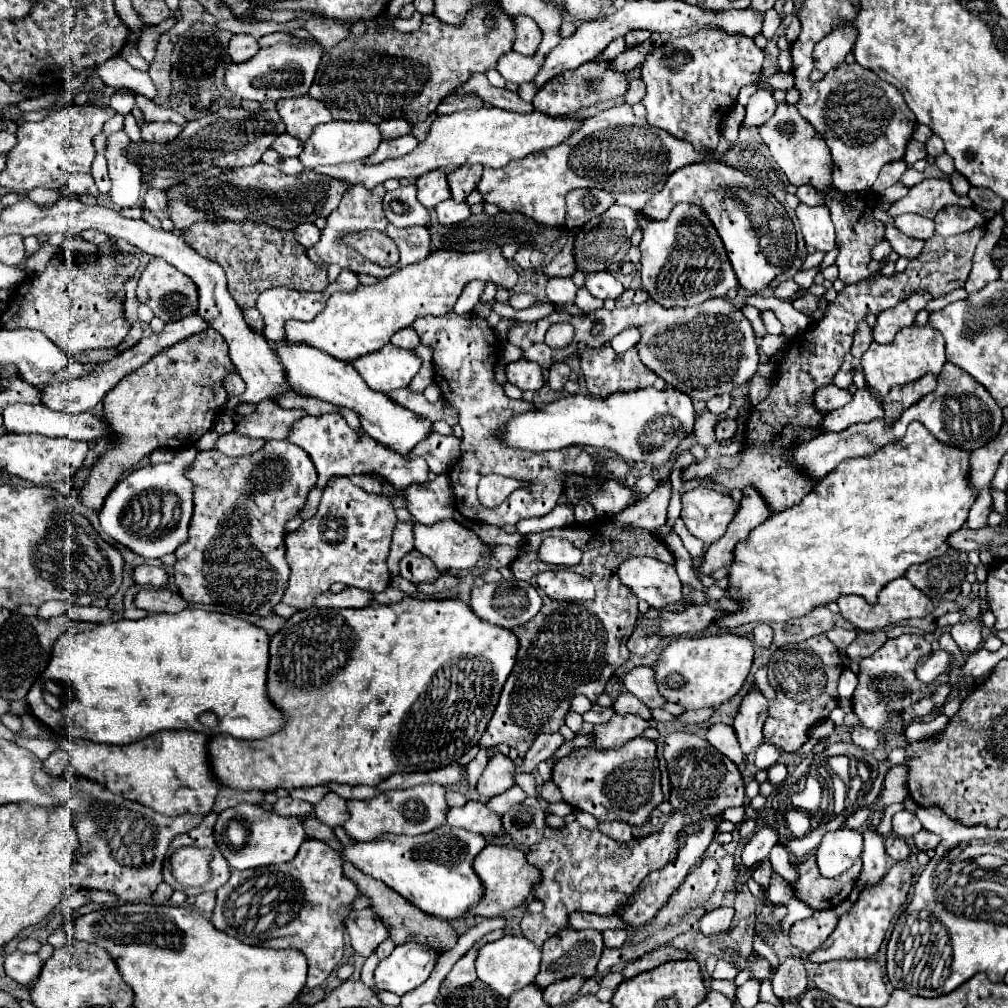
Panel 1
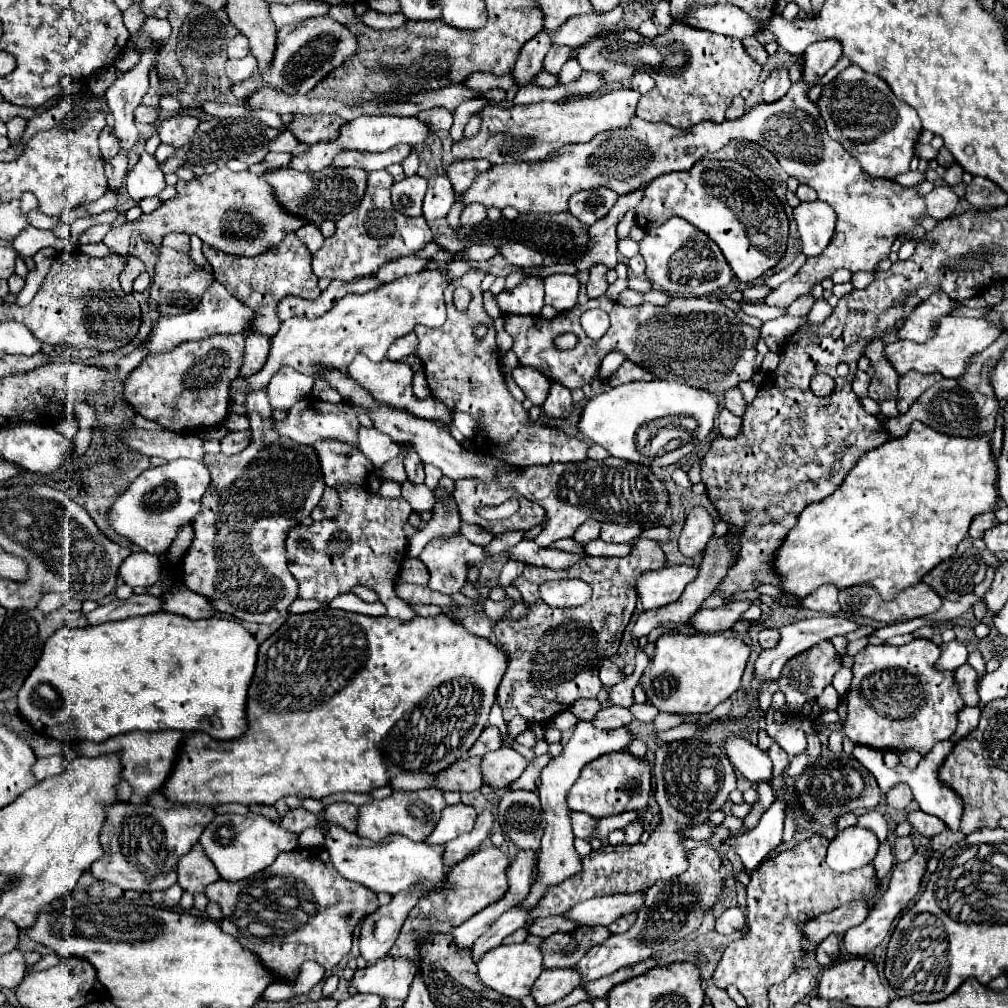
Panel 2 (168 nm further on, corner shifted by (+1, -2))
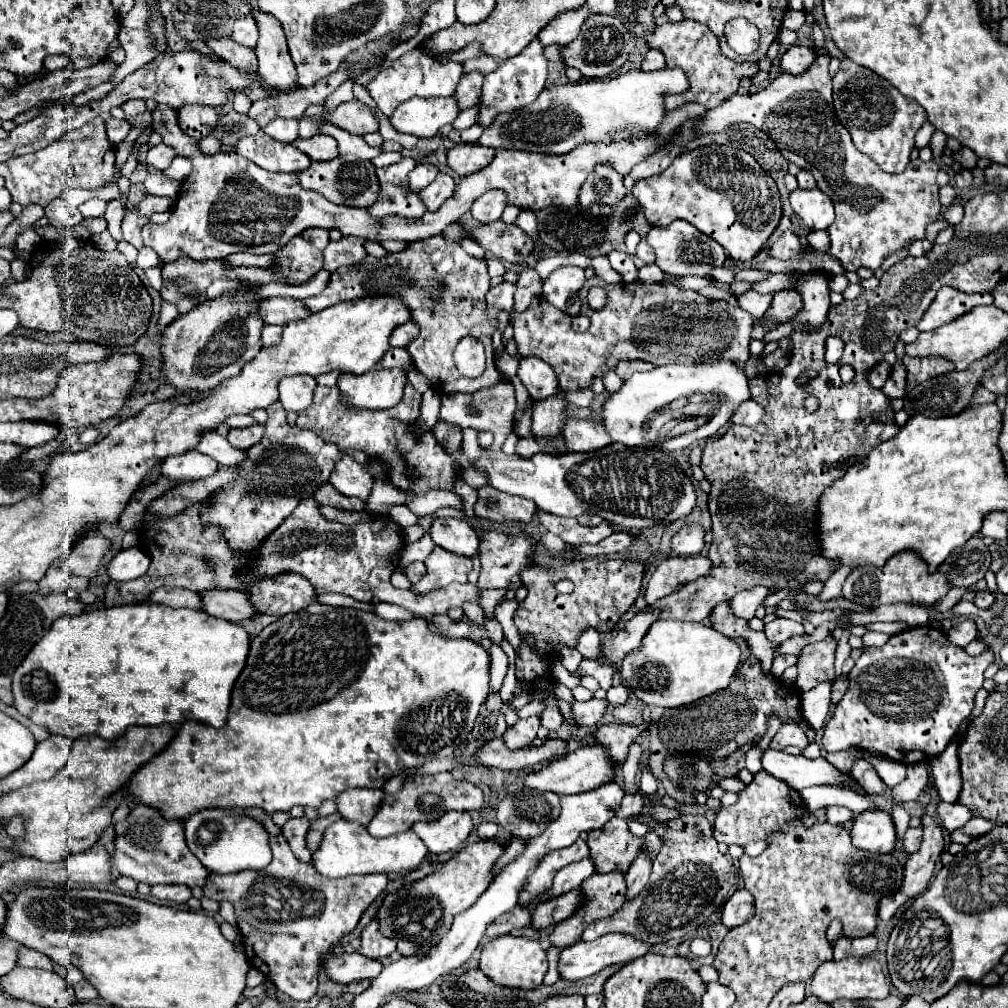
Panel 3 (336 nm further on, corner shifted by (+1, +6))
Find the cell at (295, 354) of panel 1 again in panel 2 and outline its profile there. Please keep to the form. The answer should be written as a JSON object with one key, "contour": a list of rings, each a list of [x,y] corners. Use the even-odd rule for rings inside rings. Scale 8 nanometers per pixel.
{"contour":[[[329,371],[329,375],[319,375],[329,385],[333,385],[343,399],[349,403],[357,403],[369,411],[369,417],[375,421],[375,429],[387,433],[397,443],[411,443],[415,451],[421,455],[423,463],[431,463],[443,471],[443,475],[453,481],[459,479],[477,479],[483,483],[495,481],[503,489],[513,489],[521,497],[539,503],[546,512],[545,529],[535,539],[541,547],[549,547],[553,541],[563,537],[573,537],[579,525],[587,519],[597,519],[603,523],[619,523],[619,525],[639,525],[643,529],[657,527],[659,519],[665,515],[669,505],[669,491],[663,479],[659,479],[649,465],[629,463],[625,459],[607,457],[603,461],[577,461],[577,463],[555,463],[555,465],[535,465],[535,467],[515,467],[505,463],[503,459],[493,459],[481,451],[471,451],[459,445],[445,423],[441,421],[425,421],[409,413],[407,409],[381,407],[381,403],[373,403],[361,387],[353,387],[345,373]]]}

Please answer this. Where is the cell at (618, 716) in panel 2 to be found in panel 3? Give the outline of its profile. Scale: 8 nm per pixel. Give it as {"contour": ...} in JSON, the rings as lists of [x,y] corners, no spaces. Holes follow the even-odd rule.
{"contour":[[[589,699],[583,703],[573,703],[573,715],[579,725],[595,727],[607,715],[607,701],[605,699]]]}

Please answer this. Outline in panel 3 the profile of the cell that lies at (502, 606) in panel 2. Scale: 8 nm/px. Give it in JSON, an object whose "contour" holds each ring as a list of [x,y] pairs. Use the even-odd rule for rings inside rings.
{"contour":[[[491,643],[489,653],[491,653],[491,691],[499,693],[503,679],[507,675],[507,669],[509,669],[509,659],[505,651],[501,649],[501,645],[497,643]]]}

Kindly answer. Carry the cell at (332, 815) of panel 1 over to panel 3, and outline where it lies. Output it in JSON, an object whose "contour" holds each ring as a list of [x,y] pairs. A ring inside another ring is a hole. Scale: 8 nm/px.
{"contour":[[[365,789],[365,791],[345,791],[345,795],[337,797],[337,811],[347,821],[357,821],[361,825],[367,825],[377,807],[381,805],[385,793],[381,789]]]}

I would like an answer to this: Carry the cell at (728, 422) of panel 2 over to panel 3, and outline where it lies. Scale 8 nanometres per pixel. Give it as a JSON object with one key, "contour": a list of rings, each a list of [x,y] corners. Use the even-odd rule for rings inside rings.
{"contour":[[[745,401],[745,403],[741,403],[741,407],[731,417],[731,423],[735,423],[735,425],[755,425],[761,417],[763,417],[763,407],[757,405],[755,401]]]}

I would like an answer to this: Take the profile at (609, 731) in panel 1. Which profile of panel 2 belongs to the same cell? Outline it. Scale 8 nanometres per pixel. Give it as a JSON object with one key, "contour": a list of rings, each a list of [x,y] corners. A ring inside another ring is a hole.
{"contour":[[[577,721],[573,737],[567,741],[567,745],[563,747],[561,755],[557,755],[543,771],[541,771],[541,787],[539,787],[539,799],[545,811],[545,819],[547,819],[547,827],[545,827],[545,835],[541,841],[541,859],[537,863],[537,875],[535,881],[531,885],[531,893],[525,899],[523,905],[535,905],[549,887],[563,883],[565,879],[581,873],[581,855],[575,851],[573,847],[573,833],[569,831],[569,807],[565,803],[567,791],[571,789],[571,785],[575,783],[575,779],[579,777],[579,771],[591,761],[597,759],[605,753],[611,751],[621,751],[625,749],[629,743],[633,741],[631,733],[621,729],[613,729],[613,731],[599,731],[595,729],[589,721]]]}

